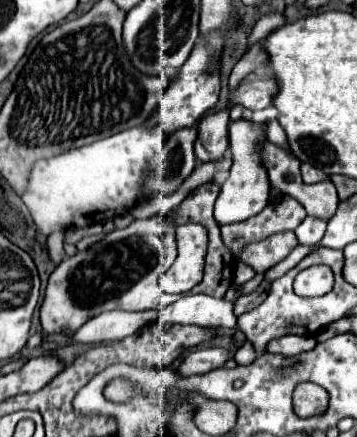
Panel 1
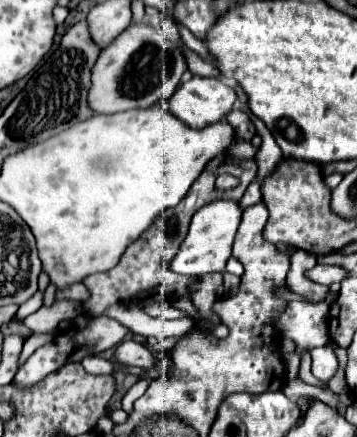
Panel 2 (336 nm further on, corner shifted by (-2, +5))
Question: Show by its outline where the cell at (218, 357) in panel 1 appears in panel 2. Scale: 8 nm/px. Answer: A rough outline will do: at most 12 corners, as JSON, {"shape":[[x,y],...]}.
{"shape":[[133,340],[115,348],[123,366],[155,368],[157,356]]}

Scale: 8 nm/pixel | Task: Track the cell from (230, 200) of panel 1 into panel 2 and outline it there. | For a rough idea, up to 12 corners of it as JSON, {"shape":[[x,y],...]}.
{"shape":[[215,200],[195,212],[169,270],[223,275],[226,294],[240,277],[224,271],[241,208]]}

